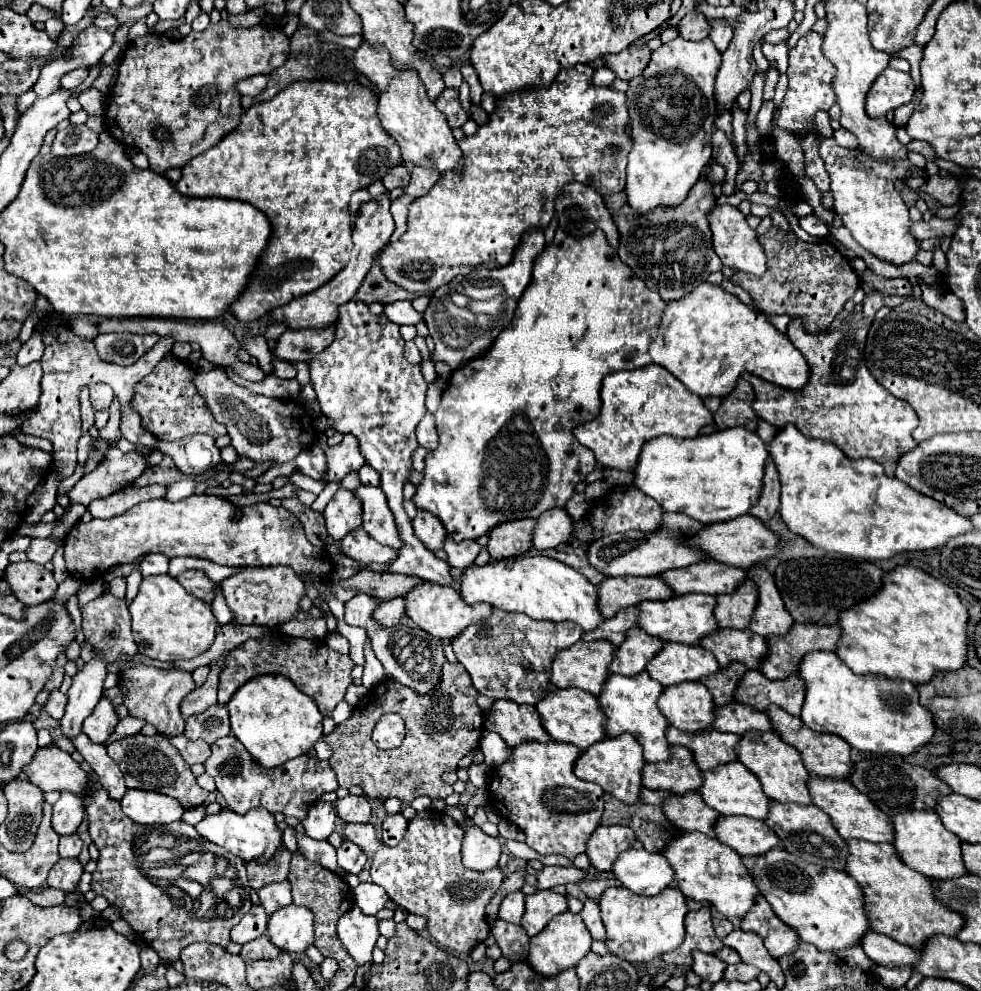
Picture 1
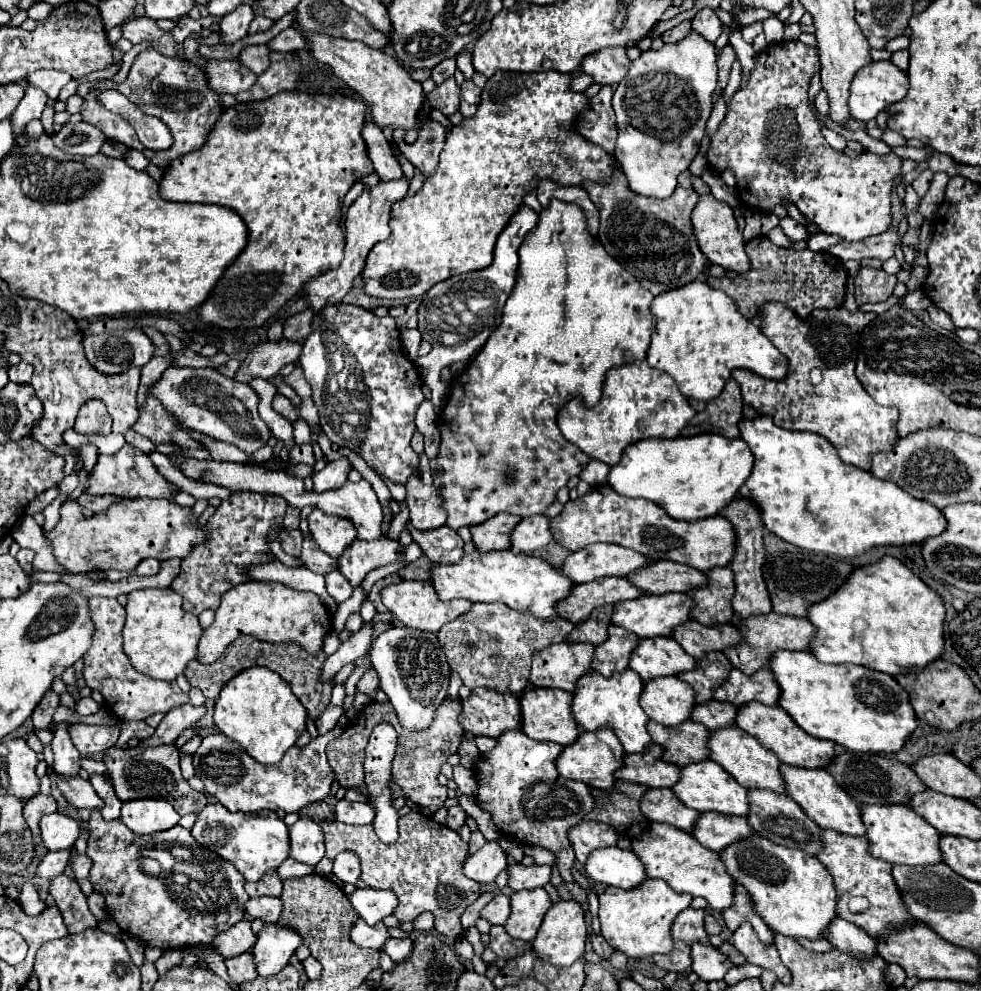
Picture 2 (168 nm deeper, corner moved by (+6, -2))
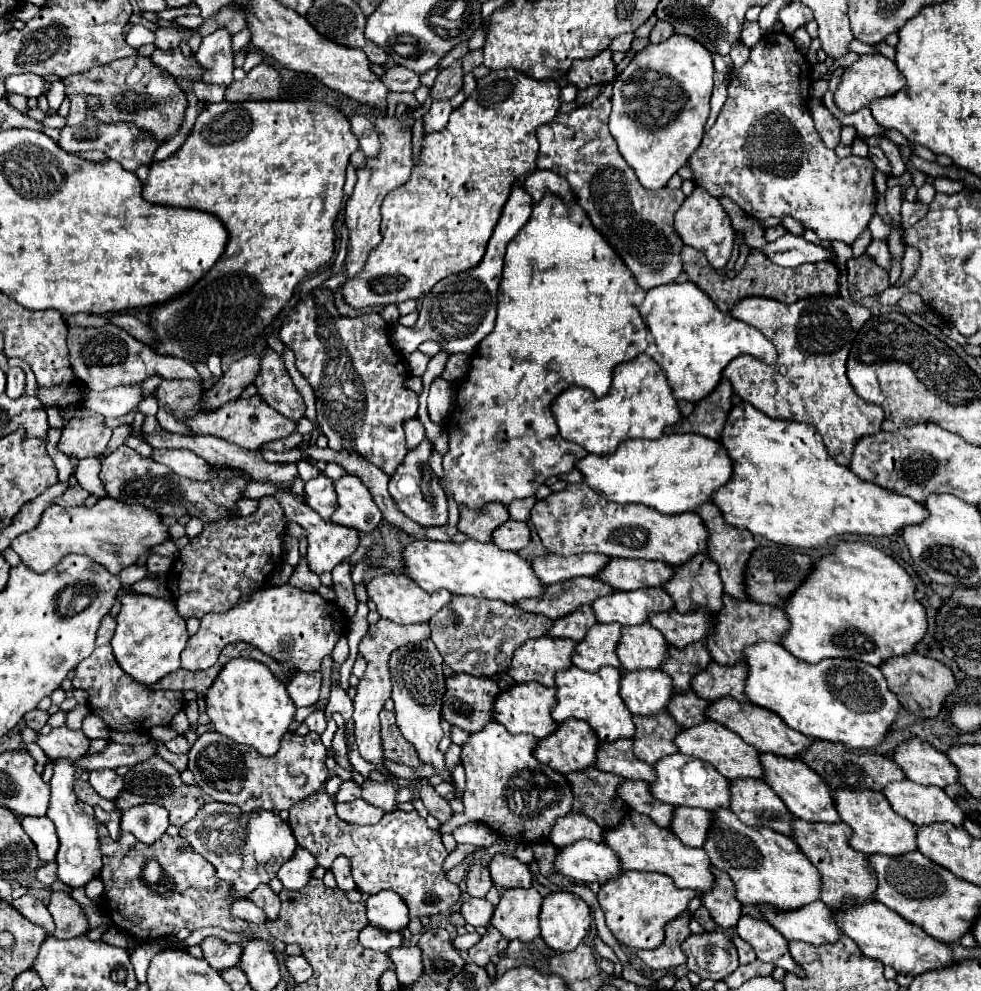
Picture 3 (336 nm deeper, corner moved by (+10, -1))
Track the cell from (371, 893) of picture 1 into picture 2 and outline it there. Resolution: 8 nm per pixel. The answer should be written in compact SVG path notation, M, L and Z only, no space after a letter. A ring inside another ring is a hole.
M356 889L350 901L354 909L360 913L360 917L370 925L376 925L384 917L392 915L398 905L398 897L394 897L394 893L374 889Z

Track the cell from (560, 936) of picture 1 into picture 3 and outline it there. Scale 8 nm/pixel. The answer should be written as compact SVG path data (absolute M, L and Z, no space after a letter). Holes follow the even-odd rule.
M552 892L542 902L542 940L554 952L572 952L592 924L588 904L570 892Z

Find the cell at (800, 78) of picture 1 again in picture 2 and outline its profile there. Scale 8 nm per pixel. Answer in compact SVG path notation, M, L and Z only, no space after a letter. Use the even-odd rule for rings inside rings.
M782 41L782 43L776 43L776 45L768 45L758 57L756 57L756 65L754 69L750 71L750 79L744 87L740 87L734 97L730 99L728 103L728 113L724 117L724 121L720 123L718 131L712 135L712 141L710 141L710 149L706 153L706 159L708 159L708 165L722 173L726 169L730 169L736 177L736 185L738 185L738 193L740 193L740 199L746 207L750 209L760 209L760 211L772 211L776 205L782 205L784 201L788 203L794 203L798 207L798 211L812 223L818 225L818 229L822 233L828 233L828 235L838 235L842 237L842 241L862 241L866 237L872 237L872 235L880 235L884 233L888 227L890 227L890 193L892 193L892 185L894 185L894 177L900 175L900 167L902 167L902 159L896 155L896 153L890 153L890 155L876 155L876 153L870 153L870 151L862 151L856 159L850 159L846 157L844 153L832 149L826 139L822 137L820 133L820 125L814 117L814 113L810 111L808 107L808 85L810 85L810 79L812 75L818 73L818 55L812 47L800 43L800 41Z

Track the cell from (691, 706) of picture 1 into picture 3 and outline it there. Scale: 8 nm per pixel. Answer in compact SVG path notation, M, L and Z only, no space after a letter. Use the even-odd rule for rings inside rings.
M662 670L622 674L620 696L632 714L652 716L664 712L672 700L672 694L672 680Z

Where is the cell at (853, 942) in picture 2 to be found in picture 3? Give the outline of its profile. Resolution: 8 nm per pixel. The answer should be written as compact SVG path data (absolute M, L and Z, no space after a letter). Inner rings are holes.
M820 900L806 908L798 908L798 912L786 912L786 916L774 916L774 912L766 912L766 908L760 910L786 940L802 940L812 946L822 946L836 944L842 938L842 930L834 920L832 910Z

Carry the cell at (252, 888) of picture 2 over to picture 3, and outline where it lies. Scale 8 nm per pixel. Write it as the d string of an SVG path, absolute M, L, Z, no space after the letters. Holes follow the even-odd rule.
M268 884L258 886L254 892L248 894L248 898L250 898L256 906L260 906L260 908L266 912L268 920L278 918L278 912L280 912L280 898L278 898L278 894L276 894Z

